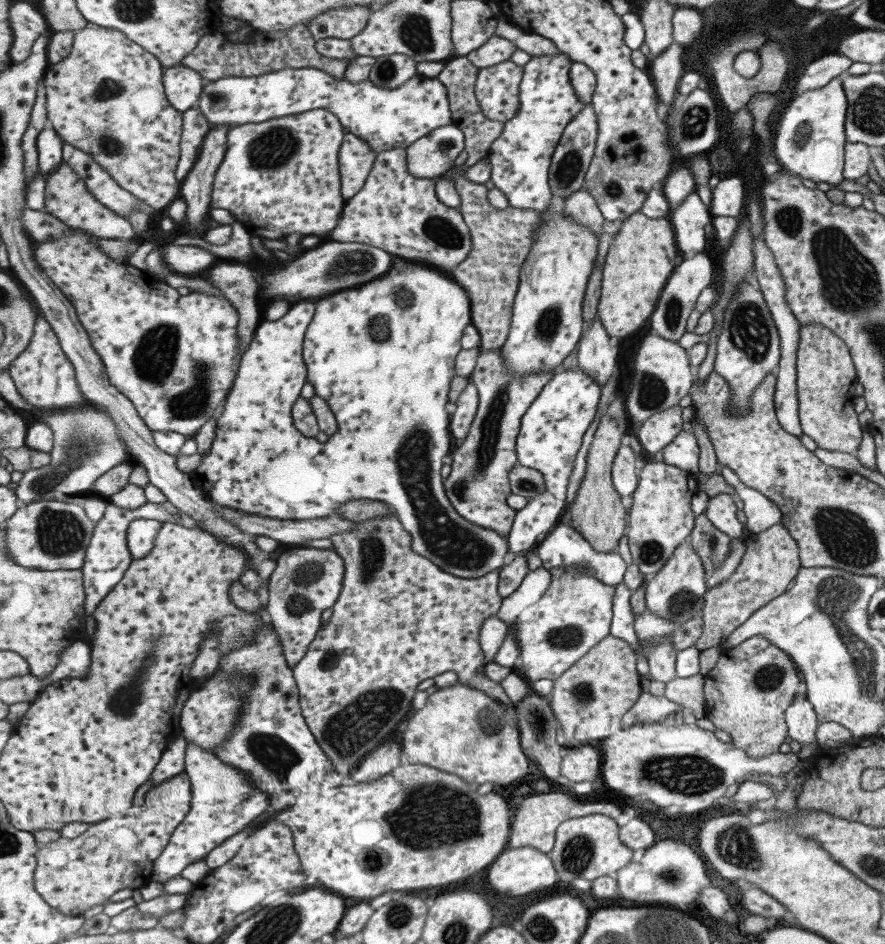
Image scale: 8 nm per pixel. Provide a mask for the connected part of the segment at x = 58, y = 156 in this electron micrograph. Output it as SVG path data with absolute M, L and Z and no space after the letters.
M54 127L43 129L38 136L39 166L45 180L60 168L64 160L64 146L64 139Z

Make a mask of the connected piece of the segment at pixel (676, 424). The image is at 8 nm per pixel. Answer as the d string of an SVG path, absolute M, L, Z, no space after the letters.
M675 405L649 418L635 436L643 449L654 455L673 443L673 438L682 430L681 425L681 407Z

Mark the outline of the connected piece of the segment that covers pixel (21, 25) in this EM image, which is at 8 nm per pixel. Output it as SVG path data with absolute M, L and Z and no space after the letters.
M17 1L9 10L14 30L14 43L10 50L13 63L27 60L32 55L36 40L47 30L48 22L42 12L27 1Z

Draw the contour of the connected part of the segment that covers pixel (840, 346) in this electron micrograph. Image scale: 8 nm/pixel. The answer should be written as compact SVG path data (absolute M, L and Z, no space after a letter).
M801 325L796 350L796 395L798 396L798 419L801 432L812 439L817 448L839 453L853 453L861 443L863 428L857 421L857 413L853 411L856 372L847 345L826 329L823 325Z

